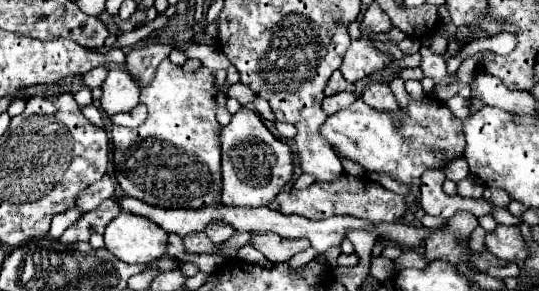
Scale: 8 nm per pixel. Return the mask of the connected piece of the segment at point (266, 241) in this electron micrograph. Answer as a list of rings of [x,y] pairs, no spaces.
[[[253,233],[251,245],[261,251],[271,263],[285,263],[293,255],[311,247],[307,239],[285,239],[277,233]]]

